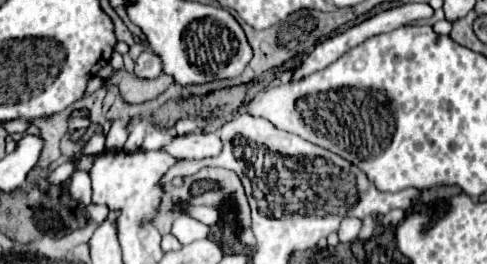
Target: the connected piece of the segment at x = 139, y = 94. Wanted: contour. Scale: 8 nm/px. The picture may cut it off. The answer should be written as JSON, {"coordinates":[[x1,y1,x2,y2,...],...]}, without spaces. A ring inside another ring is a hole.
{"coordinates":[[124,74,120,78,120,96,128,104,142,104,158,98,172,84,170,76,158,76,154,80,138,80,134,74]]}

